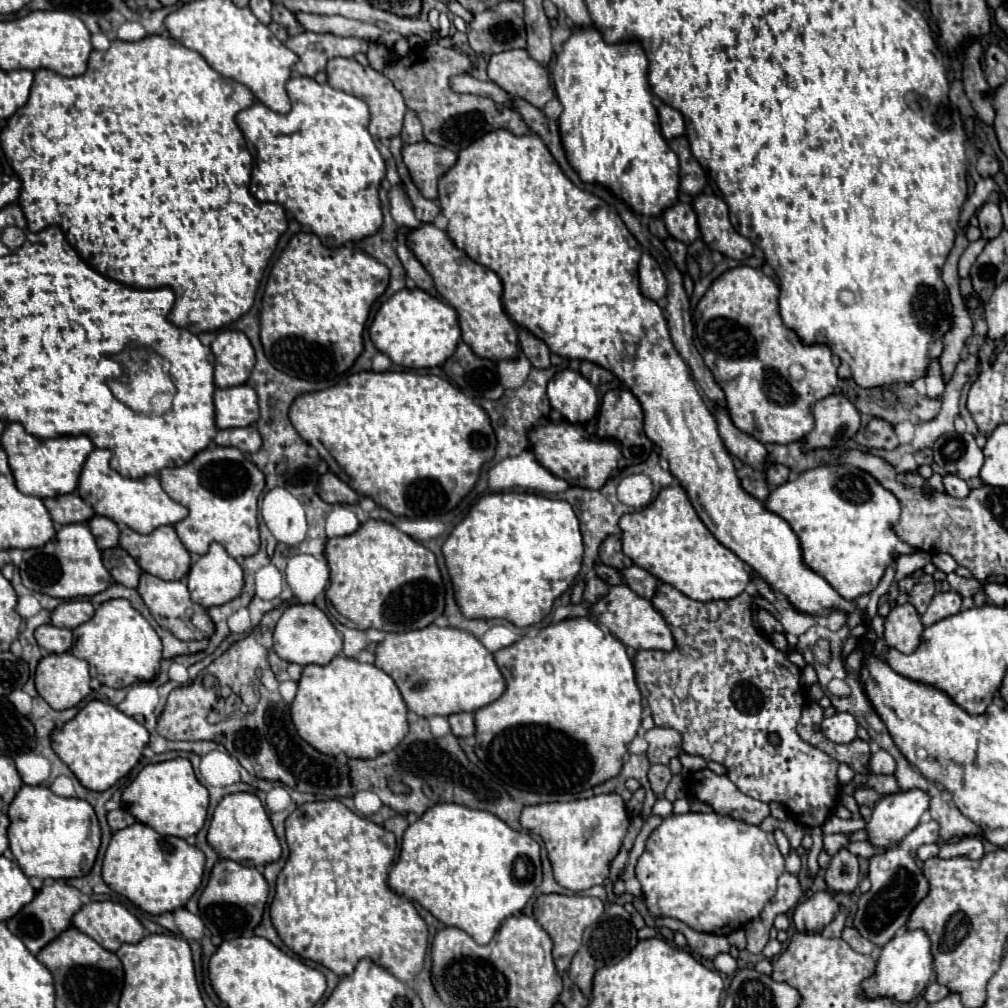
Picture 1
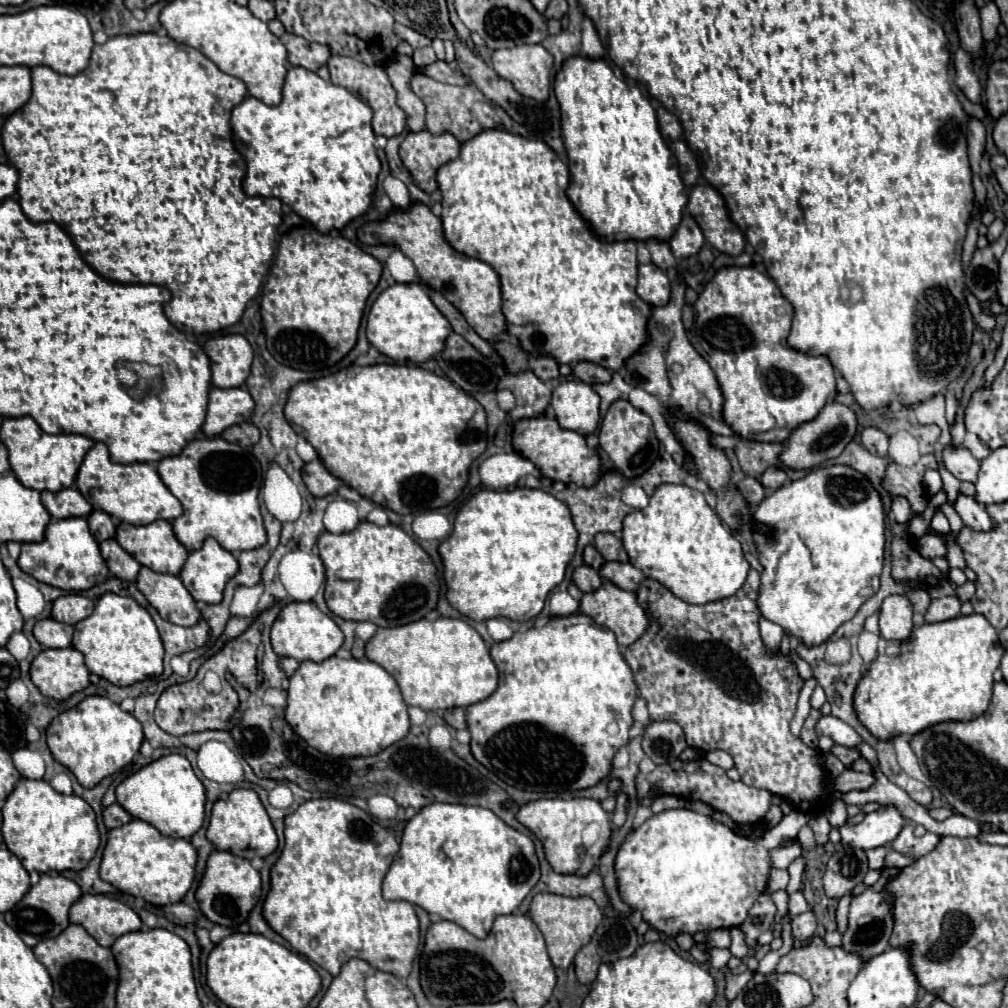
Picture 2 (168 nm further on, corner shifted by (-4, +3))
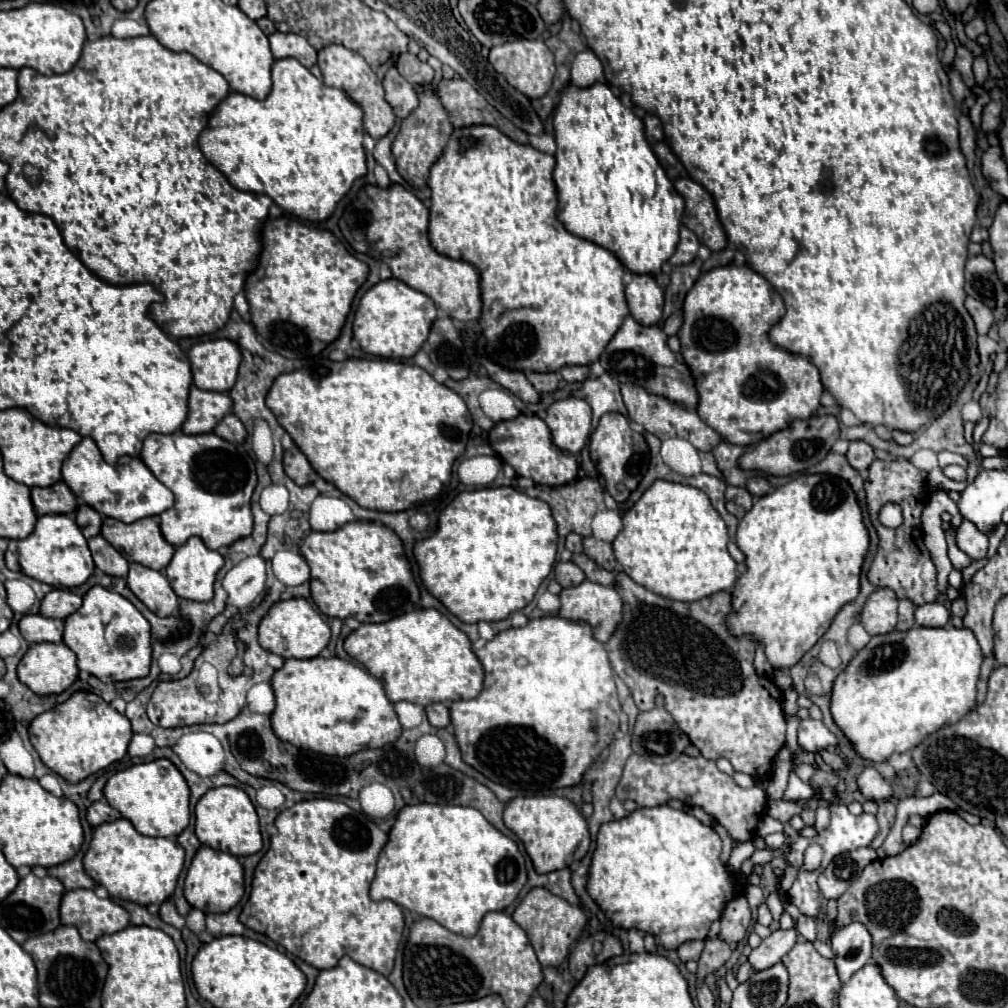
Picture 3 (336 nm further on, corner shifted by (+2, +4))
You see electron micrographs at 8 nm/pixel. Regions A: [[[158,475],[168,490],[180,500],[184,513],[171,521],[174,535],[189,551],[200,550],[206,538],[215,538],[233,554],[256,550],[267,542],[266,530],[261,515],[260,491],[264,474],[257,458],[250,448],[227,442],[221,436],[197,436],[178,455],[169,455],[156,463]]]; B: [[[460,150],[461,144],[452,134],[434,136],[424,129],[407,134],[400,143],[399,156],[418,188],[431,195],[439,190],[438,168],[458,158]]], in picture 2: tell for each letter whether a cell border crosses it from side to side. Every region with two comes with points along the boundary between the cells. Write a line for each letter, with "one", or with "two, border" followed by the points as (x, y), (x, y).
A: one
B: one

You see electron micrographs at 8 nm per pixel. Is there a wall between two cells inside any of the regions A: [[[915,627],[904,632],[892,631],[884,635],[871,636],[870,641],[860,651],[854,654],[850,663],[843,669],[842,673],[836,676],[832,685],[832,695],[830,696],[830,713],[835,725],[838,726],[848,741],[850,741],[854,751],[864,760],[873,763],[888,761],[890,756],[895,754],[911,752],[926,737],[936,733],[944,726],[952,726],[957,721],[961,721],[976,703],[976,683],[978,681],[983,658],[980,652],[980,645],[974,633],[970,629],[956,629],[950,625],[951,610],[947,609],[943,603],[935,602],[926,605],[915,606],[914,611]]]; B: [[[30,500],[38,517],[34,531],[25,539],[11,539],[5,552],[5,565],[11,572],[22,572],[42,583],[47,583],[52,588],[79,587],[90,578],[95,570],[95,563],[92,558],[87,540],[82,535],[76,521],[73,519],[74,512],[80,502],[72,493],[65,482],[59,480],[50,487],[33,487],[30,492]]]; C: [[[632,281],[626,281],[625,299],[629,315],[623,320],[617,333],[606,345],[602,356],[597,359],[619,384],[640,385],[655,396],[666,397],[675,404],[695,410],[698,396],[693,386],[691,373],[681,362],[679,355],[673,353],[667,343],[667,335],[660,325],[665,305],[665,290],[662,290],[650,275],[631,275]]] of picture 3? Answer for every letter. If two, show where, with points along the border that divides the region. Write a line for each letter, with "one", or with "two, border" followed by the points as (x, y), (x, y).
A: two, border (950, 625), (938, 627), (915, 626)
B: two, border (72, 515), (68, 513), (49, 513), (41, 514), (38, 517)
C: two, border (629, 315), (644, 326), (654, 323), (659, 324)

